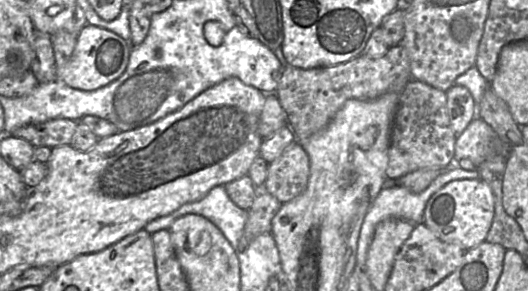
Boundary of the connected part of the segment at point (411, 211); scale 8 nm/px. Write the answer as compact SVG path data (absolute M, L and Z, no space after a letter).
M455 163L445 172L438 175L423 191L419 193L413 193L407 188L395 184L395 180L388 180L388 184L379 192L365 215L357 244L356 265L366 264L368 248L373 240L374 232L378 223L388 218L403 219L412 222L415 225L423 222L426 204L436 191L454 180L478 178L480 178L480 175L477 169L471 171L465 170L459 166L459 163Z

